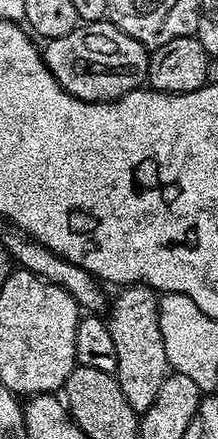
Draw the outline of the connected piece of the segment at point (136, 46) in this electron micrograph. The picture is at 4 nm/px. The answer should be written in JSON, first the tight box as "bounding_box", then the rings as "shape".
{"bounding_box":[43,21,150,103],"shape":[[[98,21],[81,23],[67,37],[50,39],[44,44],[43,58],[47,69],[59,81],[59,85],[75,98],[92,103],[109,103],[112,99],[123,97],[128,91],[136,91],[146,82],[149,73],[150,52],[135,37],[123,33],[113,23]]]}

